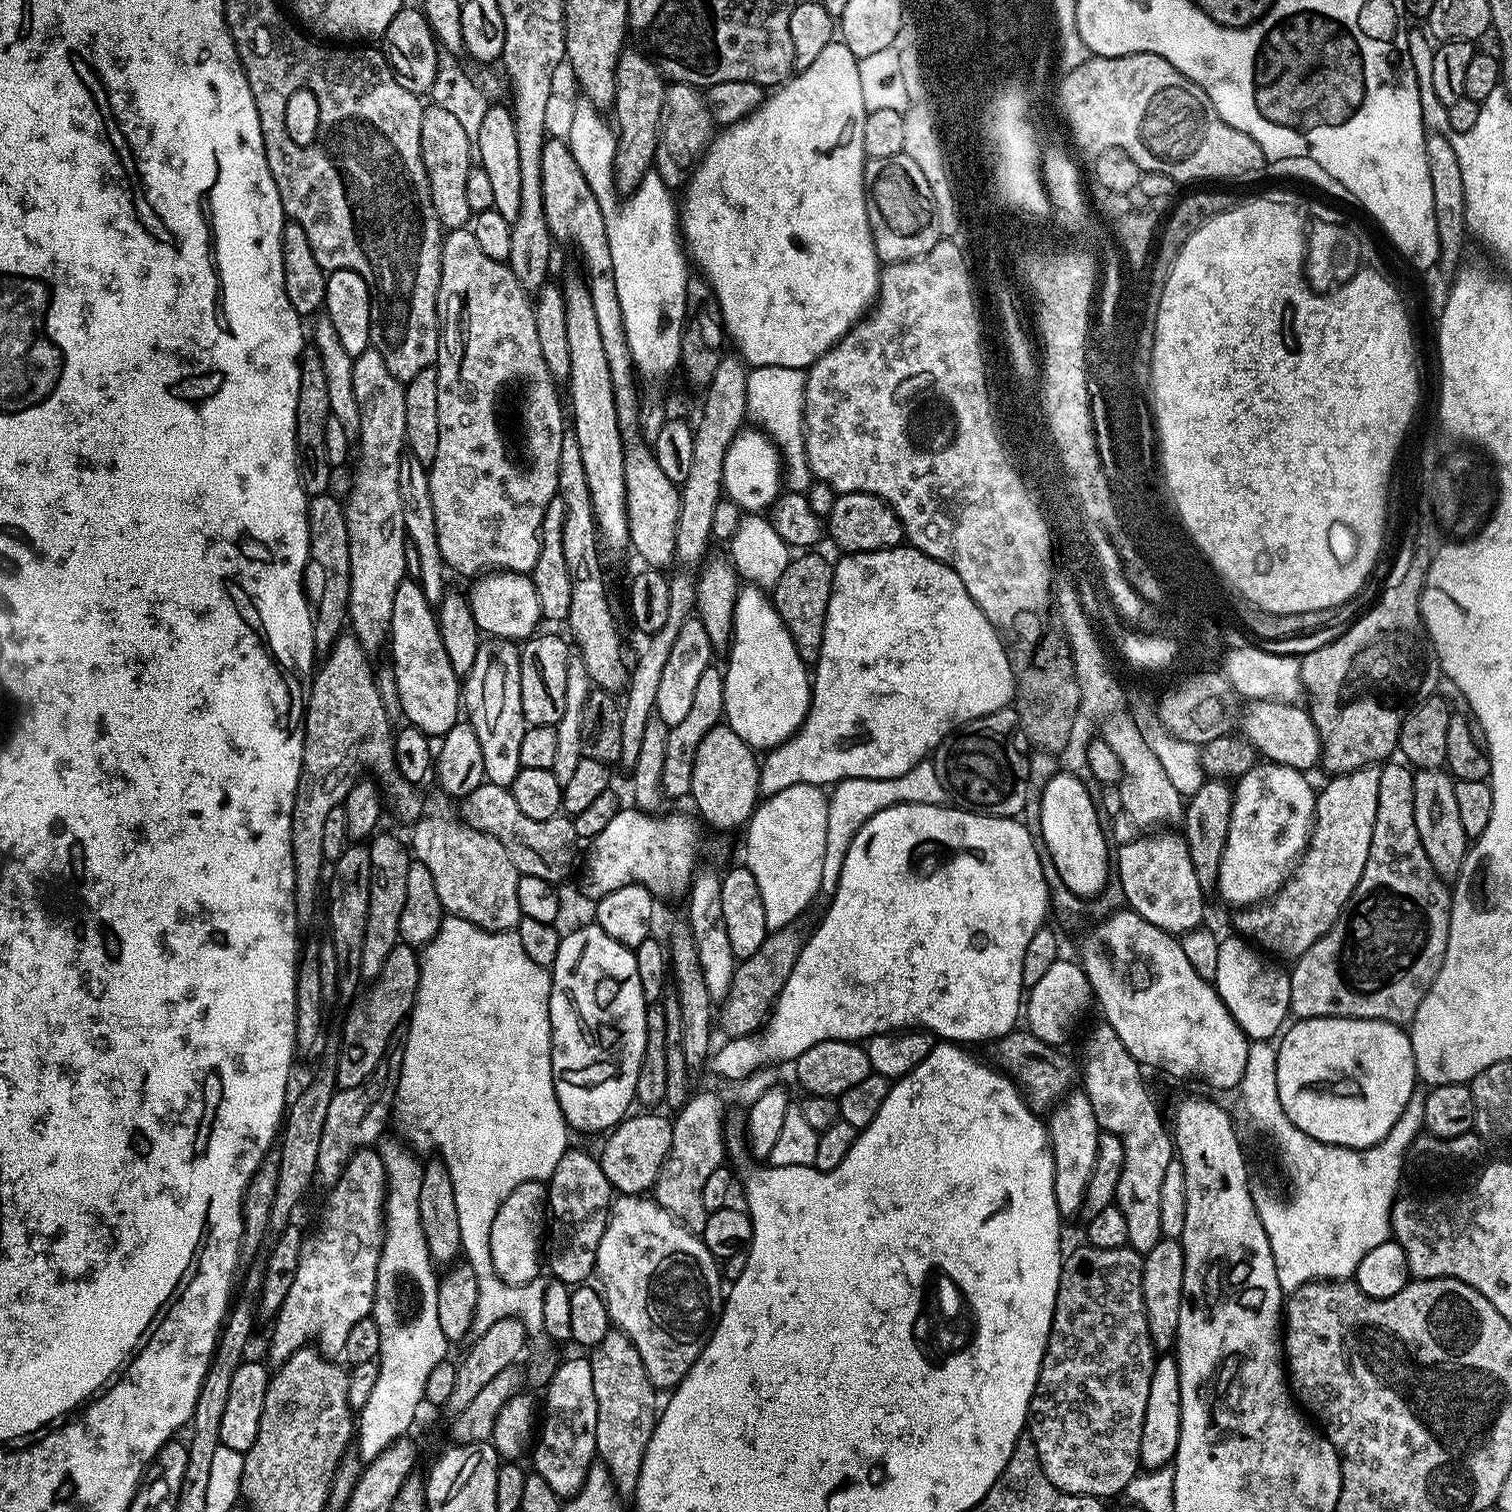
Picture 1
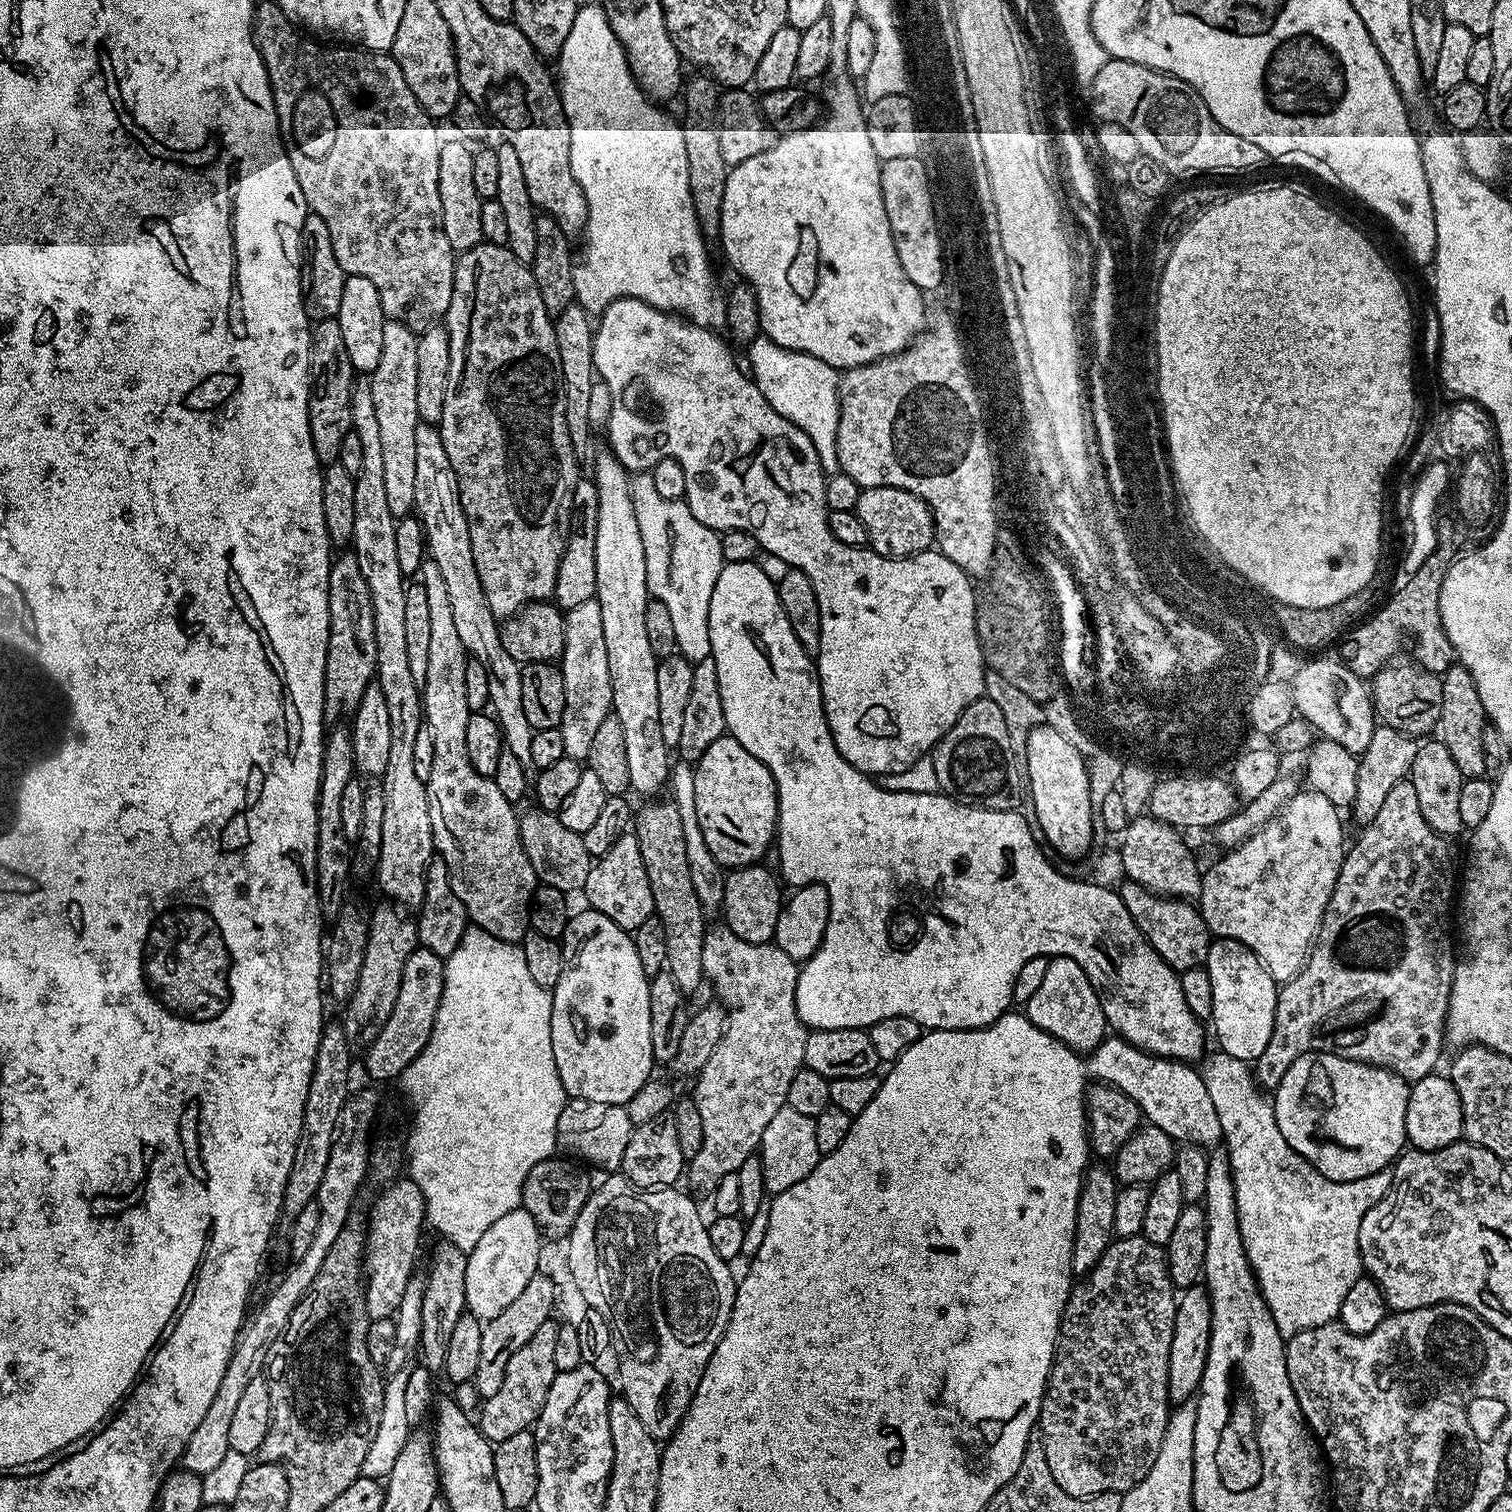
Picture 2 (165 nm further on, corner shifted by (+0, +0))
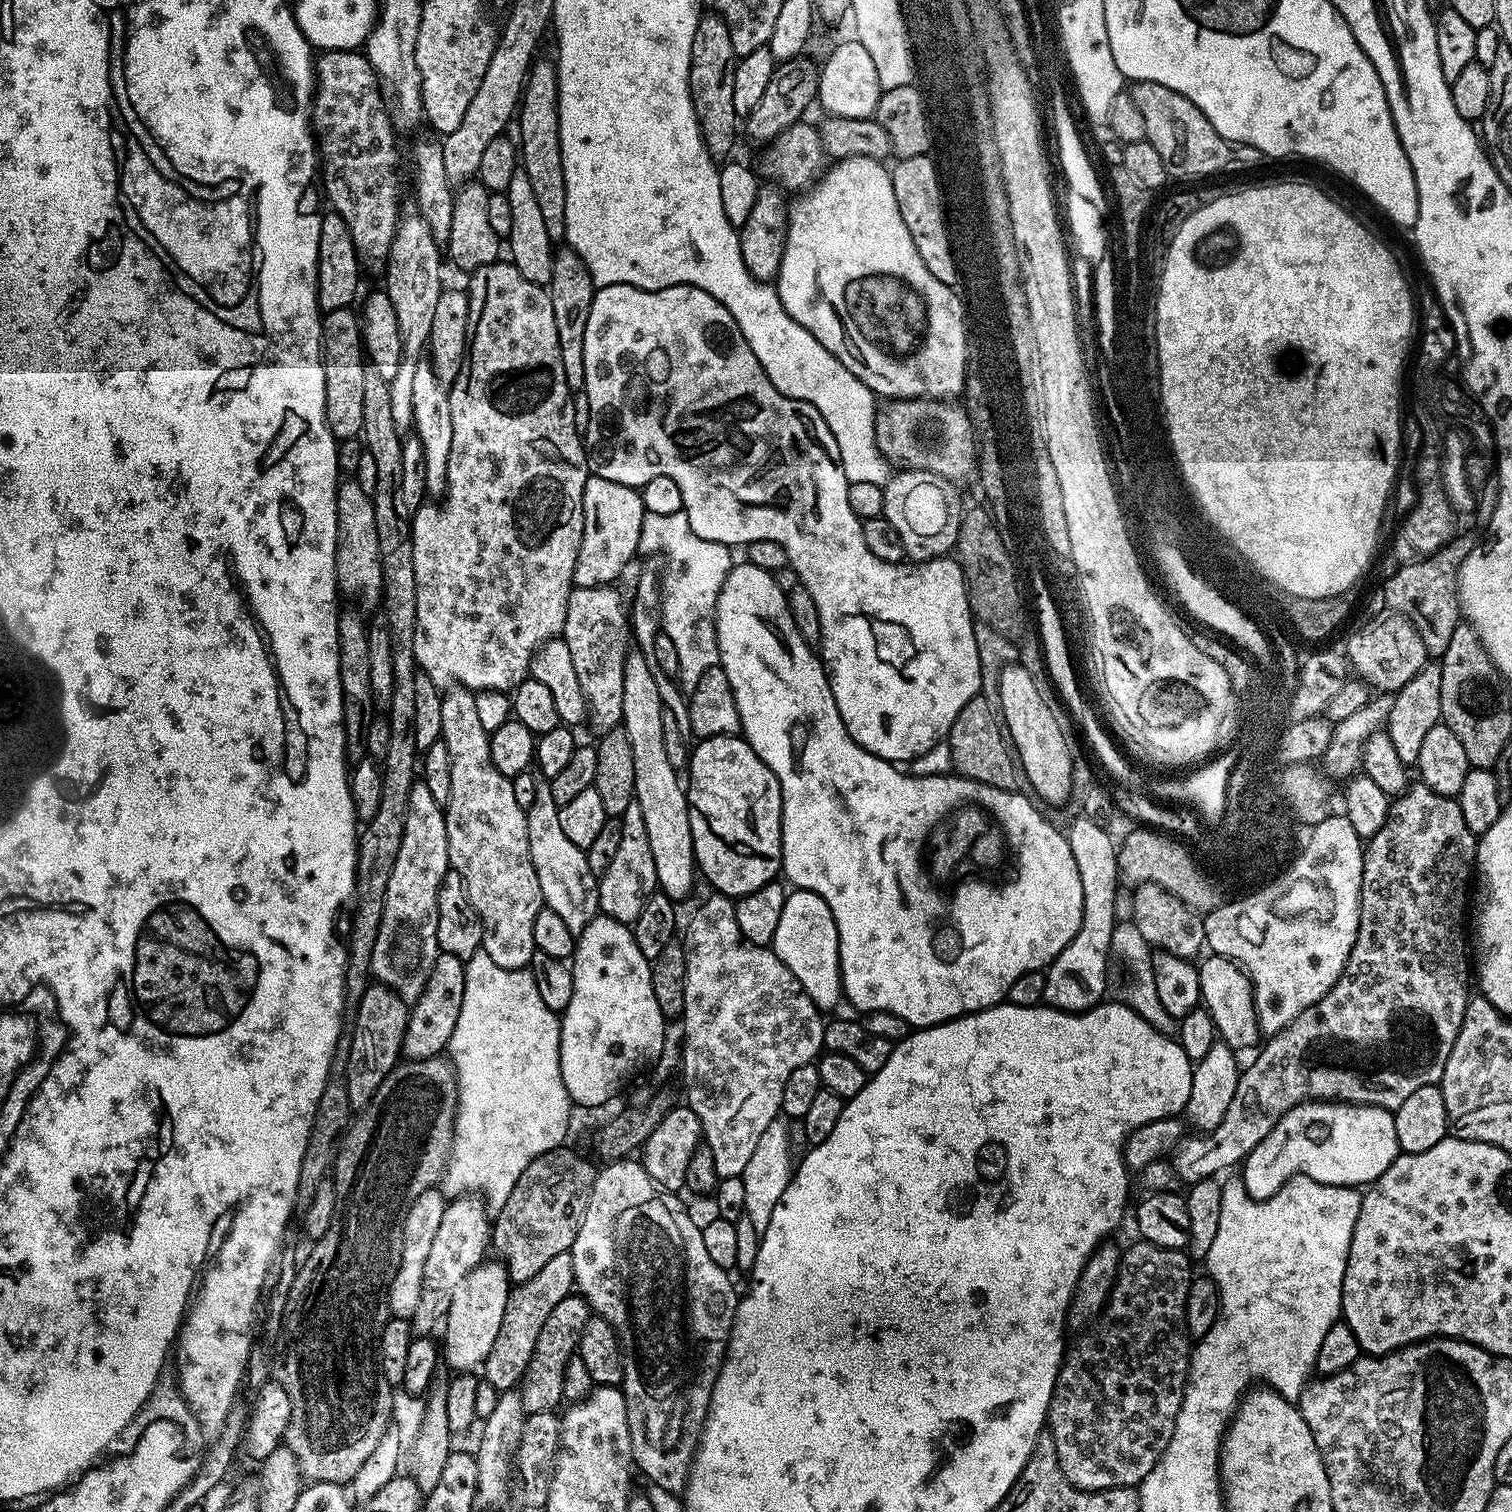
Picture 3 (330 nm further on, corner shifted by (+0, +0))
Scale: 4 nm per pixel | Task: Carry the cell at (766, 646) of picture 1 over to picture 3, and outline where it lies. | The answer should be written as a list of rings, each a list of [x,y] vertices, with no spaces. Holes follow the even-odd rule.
[[[747,562],[737,563],[728,572],[726,582],[722,586],[722,590],[718,594],[718,602],[716,603],[716,637],[718,638],[718,650],[720,651],[719,667],[724,669],[726,678],[730,678],[730,690],[734,690],[734,702],[738,702],[738,714],[740,715],[740,730],[743,739],[747,740],[748,745],[758,754],[758,758],[762,758],[762,762],[766,762],[766,766],[770,766],[770,770],[778,778],[780,789],[782,790],[782,872],[786,877],[787,883],[793,889],[803,890],[806,892],[817,892],[819,896],[826,902],[826,906],[830,906],[830,914],[834,914],[834,922],[838,926],[838,946],[840,947],[840,981],[844,987],[843,999],[848,1000],[854,1007],[860,1011],[860,1014],[870,1012],[889,1012],[890,1014],[898,1014],[898,1018],[902,1018],[913,1029],[933,1028],[935,1024],[944,1024],[947,1020],[955,1020],[958,1016],[968,1016],[972,1012],[981,1012],[987,1008],[994,1008],[1007,997],[1010,986],[1014,986],[1014,982],[1018,978],[1022,978],[1022,974],[1030,974],[1047,969],[1052,960],[1063,950],[1065,946],[1079,932],[1082,926],[1083,916],[1083,894],[1082,883],[1078,874],[1078,865],[1074,862],[1074,856],[1071,854],[1068,845],[1067,835],[1063,831],[1059,832],[1034,805],[1028,801],[1029,797],[1022,792],[1007,792],[1006,790],[998,790],[994,786],[986,786],[982,782],[974,782],[965,776],[957,776],[949,774],[947,776],[913,776],[911,771],[904,770],[899,772],[897,765],[891,760],[883,760],[874,754],[870,754],[858,742],[854,742],[854,738],[846,730],[846,726],[842,722],[842,718],[838,714],[838,706],[834,702],[834,694],[832,687],[828,681],[827,671],[822,663],[821,657],[814,651],[813,645],[807,644],[802,638],[802,634],[798,630],[798,626],[794,626],[794,618],[788,609],[788,597],[782,591],[778,590],[778,582],[775,575],[766,569],[759,569]]]

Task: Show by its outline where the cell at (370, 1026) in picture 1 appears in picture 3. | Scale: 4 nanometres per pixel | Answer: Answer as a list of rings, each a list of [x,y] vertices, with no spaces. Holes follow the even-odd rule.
[[[440,952],[434,966],[430,970],[430,978],[426,982],[420,999],[411,1005],[408,1014],[408,1025],[404,1031],[403,1055],[409,1060],[421,1060],[441,1055],[450,1042],[450,1034],[454,1034],[454,1026],[458,1026],[458,1013],[462,1010],[462,994],[464,993],[464,965],[454,954]]]

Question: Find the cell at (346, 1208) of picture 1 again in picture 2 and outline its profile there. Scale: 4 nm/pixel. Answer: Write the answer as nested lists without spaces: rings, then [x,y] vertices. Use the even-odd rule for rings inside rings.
[[[397,1178],[381,1192],[384,1193],[372,1204],[372,1220],[370,1216],[366,1228],[364,1297],[369,1321],[395,1317],[406,1284],[416,1268],[416,1247],[420,1244],[420,1231],[426,1228],[422,1190],[418,1190],[411,1178]]]

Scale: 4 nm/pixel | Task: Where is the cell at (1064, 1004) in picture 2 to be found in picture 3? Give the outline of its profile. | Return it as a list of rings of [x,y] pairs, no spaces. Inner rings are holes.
[[[1081,817],[1071,821],[1066,835],[1082,883],[1083,916],[1079,932],[1052,960],[1045,971],[1043,1003],[1064,1012],[1084,1012],[1103,1001],[1111,957],[1111,934],[1117,923],[1114,914],[1114,894],[1120,885],[1117,851],[1108,839],[1105,827]]]

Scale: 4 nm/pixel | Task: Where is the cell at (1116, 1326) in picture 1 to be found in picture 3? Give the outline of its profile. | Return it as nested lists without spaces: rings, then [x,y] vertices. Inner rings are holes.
[[[1147,1242],[1139,1243],[1123,1249],[1118,1278],[1114,1282],[1114,1290],[1110,1294],[1108,1304],[1104,1307],[1104,1313],[1100,1319],[1087,1332],[1079,1333],[1075,1337],[1076,1345],[1073,1348],[1071,1345],[1065,1351],[1064,1360],[1060,1364],[1060,1372],[1056,1376],[1056,1385],[1052,1391],[1052,1401],[1048,1407],[1046,1428],[1054,1438],[1054,1446],[1058,1450],[1058,1462],[1071,1484],[1075,1488],[1083,1488],[1086,1492],[1105,1492],[1107,1488],[1136,1488],[1144,1481],[1146,1474],[1150,1474],[1150,1470],[1154,1470],[1154,1466],[1162,1458],[1174,1434],[1174,1422],[1178,1418],[1178,1410],[1182,1406],[1184,1397],[1184,1387],[1188,1381],[1190,1337],[1186,1326],[1186,1298],[1194,1275],[1193,1261],[1183,1251],[1175,1248],[1160,1248],[1156,1244]]]

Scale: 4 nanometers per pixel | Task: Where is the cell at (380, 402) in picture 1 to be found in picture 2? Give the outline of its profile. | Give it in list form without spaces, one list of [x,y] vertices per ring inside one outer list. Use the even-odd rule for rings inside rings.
[[[385,319],[382,326],[382,359],[370,374],[372,389],[372,405],[374,414],[378,414],[378,434],[382,438],[382,466],[384,467],[384,485],[386,486],[386,502],[393,516],[404,518],[414,508],[414,434],[416,425],[421,423],[418,414],[418,346],[417,333],[411,332],[402,322]]]

